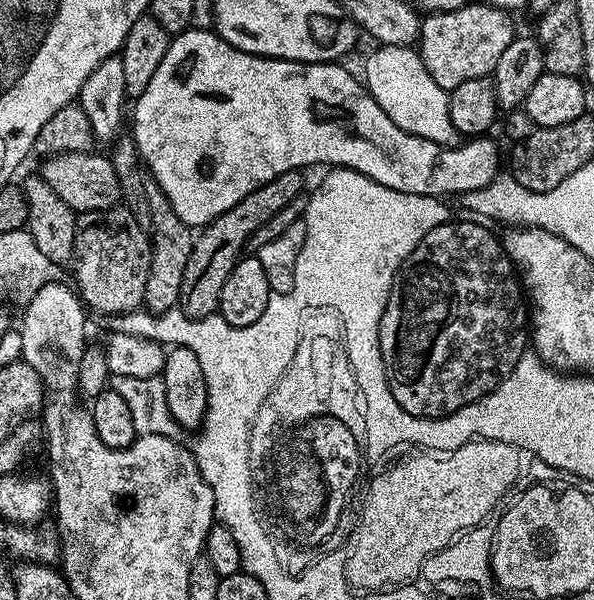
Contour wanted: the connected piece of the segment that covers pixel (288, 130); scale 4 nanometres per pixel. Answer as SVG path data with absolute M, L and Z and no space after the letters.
M191 26L176 35L171 41L169 50L165 50L165 58L161 58L161 66L157 66L157 70L153 73L153 79L149 81L149 86L145 86L145 94L141 94L134 101L135 130L133 130L133 137L150 179L159 183L165 198L169 198L173 210L177 210L177 218L181 218L181 222L192 226L206 226L223 212L228 212L234 204L241 202L241 198L245 198L250 192L261 186L265 186L265 182L286 172L307 170L310 164L351 168L354 172L365 174L370 180L389 190L428 198L447 198L443 196L459 198L464 192L484 188L489 181L496 179L497 173L495 171L499 168L499 148L493 141L487 140L491 138L471 138L463 142L463 145L460 143L458 146L444 146L432 140L409 134L405 130L401 130L401 126L397 126L397 122L393 122L393 118L389 118L389 114L385 114L385 110L381 110L381 106L377 106L377 102L366 87L360 83L357 76L357 81L355 81L354 74L346 72L342 68L343 66L339 62L302 64L296 60L272 60L269 56L255 56L251 52L243 52L240 48L235 48L232 44L218 39L214 31L208 30L206 32L205 29L196 28L196 26Z

